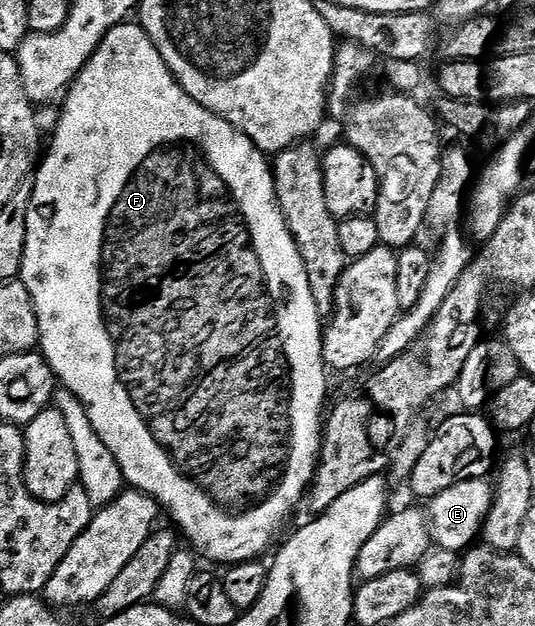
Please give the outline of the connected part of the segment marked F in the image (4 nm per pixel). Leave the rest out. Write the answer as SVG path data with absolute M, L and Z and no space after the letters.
M129 20L129 21L127 21L127 22L125 22L125 23L123 23L123 24L121 24L121 25L119 25L119 26L116 26L116 27L115 27L115 28L114 28L114 29L113 29L113 30L111 30L111 31L110 31L110 32L109 32L109 34L107 34L107 35L105 35L105 37L104 37L104 38L103 38L103 39L102 39L102 41L100 41L100 46L99 46L99 47L97 47L97 49L96 49L96 51L95 51L95 52L94 52L94 53L92 53L92 58L91 58L91 59L89 59L89 61L88 61L88 63L86 63L86 65L85 65L85 66L84 66L84 67L83 67L83 68L82 68L82 72L81 72L81 73L80 73L80 75L79 75L79 76L77 76L77 77L76 77L76 79L74 79L74 81L72 81L72 84L71 84L71 86L69 86L69 87L68 87L68 89L67 89L67 91L66 91L66 93L65 93L65 94L64 94L64 95L63 95L63 98L62 98L62 103L63 103L63 102L64 102L64 111L62 111L62 112L61 112L61 114L60 114L60 119L58 119L58 120L57 120L57 122L56 122L56 131L54 131L54 132L53 132L53 134L52 134L52 143L50 143L50 144L49 144L49 146L48 146L48 155L46 155L46 156L45 156L45 158L44 158L44 159L42 159L42 160L41 160L41 162L40 162L40 159L39 159L39 162L38 162L38 169L37 169L37 170L36 170L36 171L35 171L35 174L36 174L36 173L37 173L37 174L36 174L36 182L35 182L35 181L33 181L33 182L32 182L32 183L31 183L31 187L32 187L32 199L31 199L31 200L30 200L30 204L29 204L29 205L28 205L28 223L27 223L27 224L26 224L26 256L25 256L25 257L24 257L24 263L23 263L23 264L22 264L22 272L21 272L21 273L20 273L20 276L19 276L19 281L21 281L21 282L23 282L23 283L24 283L24 287L26 287L26 289L27 289L27 290L28 290L28 291L29 291L29 292L30 292L30 296L31 296L31 297L32 297L32 303L33 303L33 304L34 304L34 308L35 308L35 309L36 309L36 315L37 315L37 316L38 316L38 328L39 328L39 329L40 329L40 340L39 340L39 343L38 343L38 346L39 346L39 349L40 349L40 350L41 350L41 351L42 351L42 353L43 353L43 356L44 356L44 358L45 358L45 360L46 360L46 361L47 361L47 362L48 362L48 363L49 363L49 364L50 364L50 368L51 368L51 369L52 369L52 370L53 370L53 371L54 371L54 372L55 372L55 373L56 373L56 377L57 377L57 379L58 379L58 382L59 382L59 385L60 385L60 386L61 386L61 387L63 387L63 389L65 389L65 390L68 390L68 391L69 391L69 392L70 392L70 393L72 393L72 395L73 395L73 396L74 396L74 397L75 397L75 398L76 398L76 399L77 399L77 400L78 400L78 401L79 401L79 402L81 402L81 404L82 404L82 405L83 405L83 406L84 406L84 407L85 407L85 408L86 408L86 416L90 416L90 424L94 424L94 432L98 432L98 436L102 436L102 444L106 444L106 448L110 448L110 452L111 452L111 453L112 453L112 455L113 455L113 456L114 456L114 460L118 460L118 464L119 464L119 465L120 465L120 471L122 471L122 472L123 472L123 473L124 473L124 480L125 480L125 483L127 483L127 485L128 485L128 486L129 486L129 487L131 487L131 489L134 489L134 490L141 490L141 491L142 491L142 493L144 493L144 494L149 494L149 495L150 495L150 497L152 497L152 498L154 498L154 499L156 499L156 501L157 501L157 503L159 503L159 505L160 505L160 506L161 506L161 507L163 507L163 509L164 509L164 510L165 510L165 511L166 511L166 514L169 514L169 516L170 516L170 517L172 517L172 518L173 518L173 520L174 520L174 521L176 521L176 523L174 523L174 526L175 526L175 529L176 529L176 530L177 530L177 531L179 531L179 533L180 533L180 534L181 534L181 535L182 535L182 538L183 538L183 541L184 541L184 538L185 538L185 540L186 540L186 541L188 541L188 542L189 542L189 543L188 543L188 542L185 542L185 543L187 543L187 545L188 545L188 546L189 546L189 547L191 547L191 549L192 549L192 550L193 550L193 551L195 551L195 553L196 553L196 554L197 554L197 555L199 555L199 557L200 557L200 558L201 558L201 559L203 559L203 558L202 558L202 557L204 557L204 558L209 558L209 560L210 560L210 561L212 561L212 562L224 562L224 563L223 563L223 564L235 564L235 563L237 563L237 562L251 562L251 561L253 561L253 560L256 560L256 559L259 559L259 558L260 558L260 557L261 557L261 556L264 556L264 555L260 555L260 554L264 554L264 553L266 553L266 552L267 552L267 550L268 550L268 545L270 545L270 544L271 544L271 542L272 542L272 541L274 541L274 540L275 540L275 538L276 538L276 533L278 533L278 532L279 532L279 530L280 530L280 529L282 529L282 528L283 528L283 526L284 526L284 521L286 521L286 520L287 520L287 518L288 518L288 517L290 517L290 516L291 516L291 514L292 514L292 509L294 509L294 508L295 508L295 506L297 506L297 507L299 507L299 506L300 506L300 505L301 505L301 503L303 503L303 501L304 501L304 499L305 499L305 497L306 497L306 495L307 495L307 493L308 493L308 487L309 487L309 486L311 486L311 484L312 484L312 477L314 477L314 476L315 476L315 474L316 474L316 464L317 464L317 462L319 462L319 460L320 460L320 444L321 444L321 441L322 441L322 423L323 423L323 422L324 422L324 421L325 421L325 418L326 418L326 406L325 406L325 410L324 410L324 401L326 401L326 400L327 400L327 398L328 398L328 377L330 377L330 374L329 374L329 371L328 371L328 370L327 370L327 369L326 369L326 367L325 367L325 365L324 365L324 336L323 336L323 333L322 333L322 316L321 316L321 314L320 314L320 313L319 313L319 312L318 312L318 308L317 308L317 307L316 307L316 305L315 305L315 304L314 304L314 296L310 296L310 280L306 280L306 268L305 268L305 267L304 267L304 261L303 261L303 260L302 260L302 256L301 256L301 255L300 255L300 253L299 253L299 252L298 252L298 244L297 244L297 243L296 243L296 241L295 241L295 240L294 240L294 236L293 236L293 235L292 235L292 233L291 233L291 232L290 232L290 228L289 228L289 227L288 227L288 225L287 225L287 224L286 224L286 220L285 220L285 219L284 219L284 213L282 213L282 211L280 211L280 203L279 203L279 202L277 202L277 201L276 201L276 185L275 185L275 184L274 184L274 182L273 182L273 180L272 180L272 171L271 171L271 169L270 169L270 162L269 162L269 159L268 159L268 158L267 158L267 157L266 157L266 155L265 155L265 153L264 153L264 151L262 151L262 150L260 150L260 149L259 149L259 148L258 148L258 147L257 147L257 146L255 146L255 145L254 145L254 144L253 144L253 142L251 142L251 141L250 141L250 140L249 140L249 138L247 138L247 136L246 136L246 135L245 135L245 134L243 134L243 133L242 133L242 132L238 132L238 131L237 131L237 130L236 130L236 129L235 129L235 128L233 128L233 127L232 127L232 126L231 126L231 124L229 124L229 122L227 122L227 121L226 121L226 120L222 120L222 119L221 119L221 118L219 118L219 117L218 117L218 115L217 115L217 114L211 114L211 113L210 113L210 112L209 112L209 110L208 110L208 109L206 109L206 108L205 108L205 107L204 107L204 106L199 106L199 105L198 105L198 104L197 104L197 102L196 102L196 101L195 101L195 100L194 100L194 99L193 99L193 98L192 98L192 97L190 97L190 95L188 95L188 94L187 94L187 93L186 93L186 91L184 91L184 90L183 90L183 88L181 88L181 86L180 86L180 85L179 85L179 84L177 84L177 83L176 83L176 78L175 78L175 77L174 77L174 76L173 76L173 75L172 75L172 73L171 73L171 72L170 72L170 68L169 68L169 67L168 67L168 66L167 66L167 64L165 64L165 62L164 62L164 61L163 61L163 60L162 60L162 56L161 56L161 55L160 55L160 53L159 53L159 52L158 52L158 48L157 48L157 47L156 47L156 46L155 46L155 45L154 45L154 43L152 43L152 41L151 41L151 40L150 40L150 36L149 36L149 35L148 35L148 33L147 33L147 32L146 32L146 31L144 31L144 27L143 27L143 26L141 26L141 25L139 25L139 24L137 24L137 23L136 23L136 22L135 22L135 21L132 21L132 20Z

